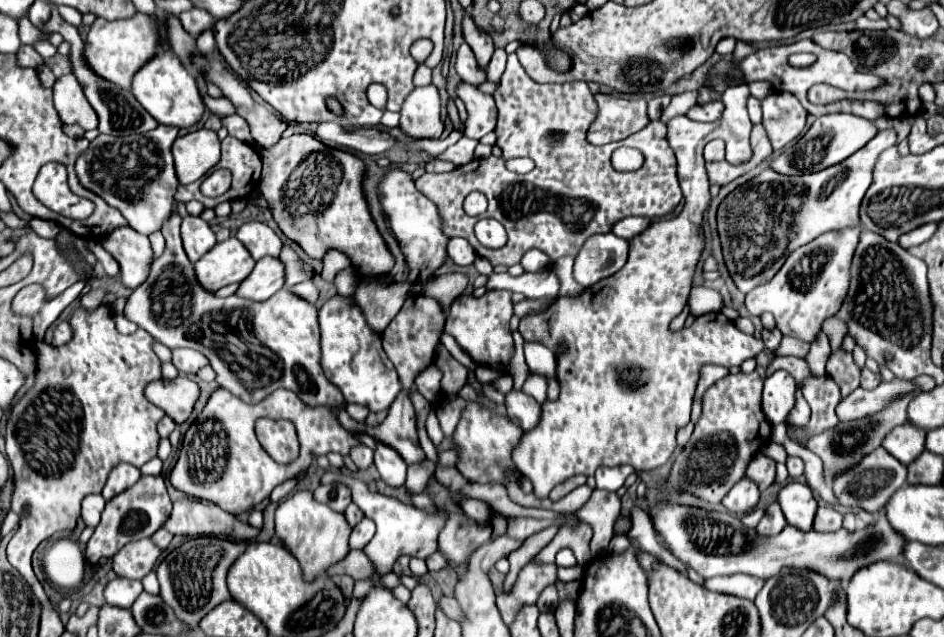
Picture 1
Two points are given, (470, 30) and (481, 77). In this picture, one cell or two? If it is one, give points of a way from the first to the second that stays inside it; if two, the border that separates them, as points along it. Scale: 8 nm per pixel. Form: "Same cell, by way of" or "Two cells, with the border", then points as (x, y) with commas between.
Two cells, with the border (475, 55), (475, 57), (478, 59), (478, 64), (480, 64), (482, 68), (486, 68)

